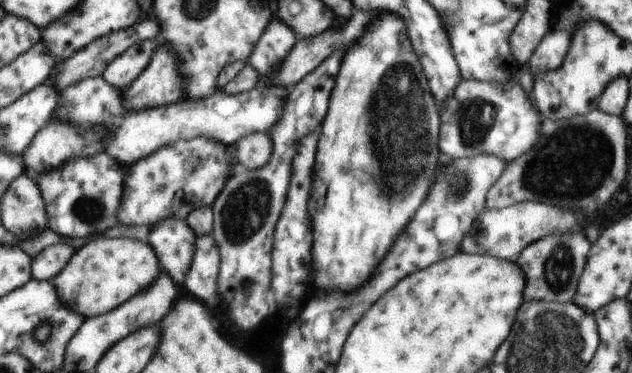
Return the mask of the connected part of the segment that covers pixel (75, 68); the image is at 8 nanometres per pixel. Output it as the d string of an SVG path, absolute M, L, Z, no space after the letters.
M152 18L142 20L142 22L138 22L138 24L130 26L130 28L113 32L112 34L91 42L87 47L84 47L81 51L75 52L65 61L56 62L47 80L55 85L55 89L60 92L61 96L61 92L70 85L76 84L87 78L100 76L102 70L104 70L104 66L108 66L108 63L112 62L112 59L116 58L119 54L122 54L126 48L130 48L130 46L134 46L134 44L140 44L142 40L156 38L158 34L160 34L160 28L158 28L158 24L156 24Z

